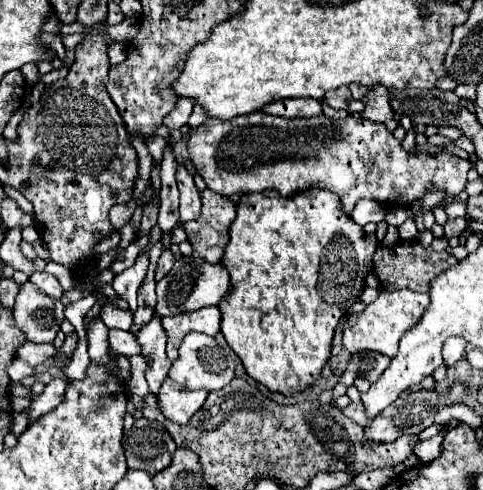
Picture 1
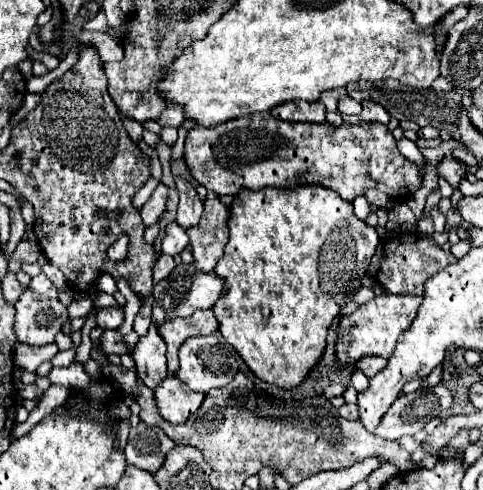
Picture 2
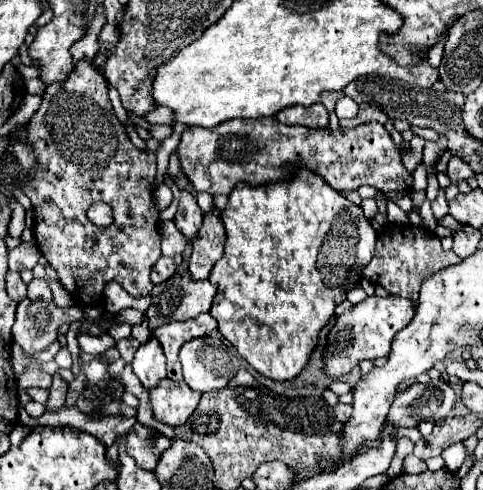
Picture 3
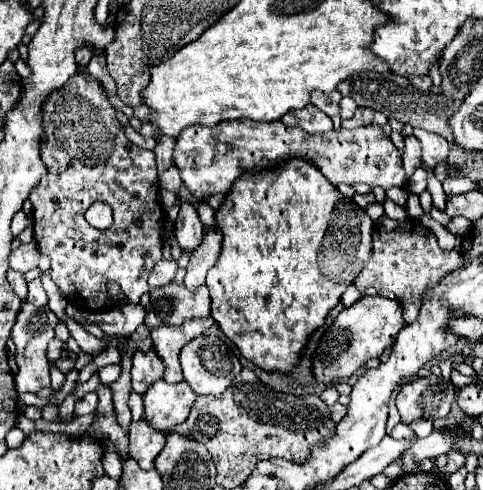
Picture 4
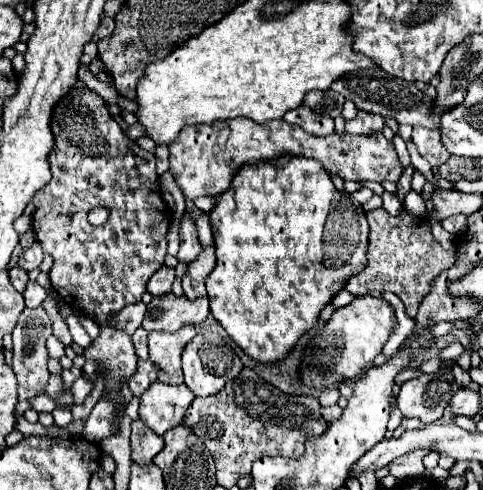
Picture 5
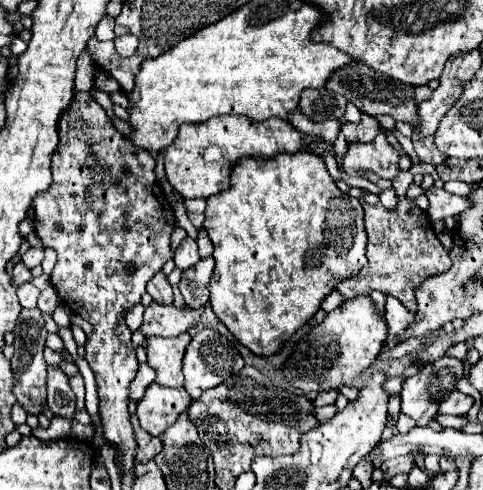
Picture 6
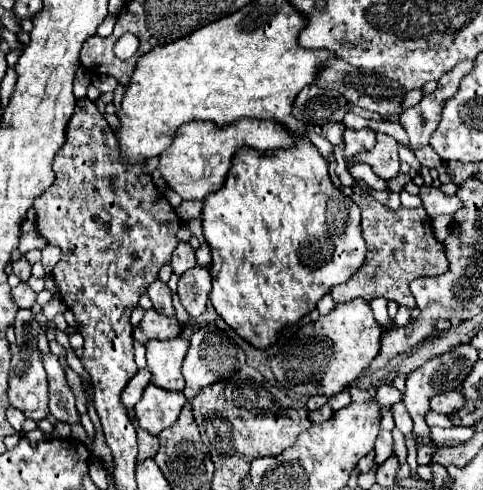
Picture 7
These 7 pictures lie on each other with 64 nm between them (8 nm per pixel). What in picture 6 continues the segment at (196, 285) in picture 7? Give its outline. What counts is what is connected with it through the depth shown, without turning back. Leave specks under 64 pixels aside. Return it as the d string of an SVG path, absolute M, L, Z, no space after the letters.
M204 258L196 266L182 272L182 280L178 288L188 308L196 310L208 304L208 284L210 284L212 270L214 270L214 258Z

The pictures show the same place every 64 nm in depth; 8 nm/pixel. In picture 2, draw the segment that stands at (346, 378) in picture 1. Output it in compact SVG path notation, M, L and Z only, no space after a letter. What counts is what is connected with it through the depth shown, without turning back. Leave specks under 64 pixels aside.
M362 358L358 364L356 364L356 370L362 370L366 376L374 376L376 372L380 372L386 364L386 358Z

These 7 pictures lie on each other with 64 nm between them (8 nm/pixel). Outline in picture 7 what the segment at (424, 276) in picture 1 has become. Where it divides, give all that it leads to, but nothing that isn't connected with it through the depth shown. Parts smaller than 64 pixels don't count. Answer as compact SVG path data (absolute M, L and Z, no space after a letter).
M358 192L352 194L352 200L362 208L362 236L368 252L364 264L352 274L352 278L332 288L330 296L338 304L350 302L354 298L362 298L370 304L374 298L382 296L412 310L416 302L408 284L420 276L444 274L448 270L444 244L434 238L430 216L424 212L424 208L398 208L396 212L388 210L378 200Z

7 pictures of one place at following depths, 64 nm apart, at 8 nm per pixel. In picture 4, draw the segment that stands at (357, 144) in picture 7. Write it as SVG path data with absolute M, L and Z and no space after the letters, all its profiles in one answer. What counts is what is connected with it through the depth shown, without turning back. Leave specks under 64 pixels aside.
M358 108L354 118L350 120L344 120L342 126L344 128L360 128L360 126L368 126L368 124L380 124L384 126L388 122L388 118L382 114L382 112L372 112L372 110L366 110L366 108Z

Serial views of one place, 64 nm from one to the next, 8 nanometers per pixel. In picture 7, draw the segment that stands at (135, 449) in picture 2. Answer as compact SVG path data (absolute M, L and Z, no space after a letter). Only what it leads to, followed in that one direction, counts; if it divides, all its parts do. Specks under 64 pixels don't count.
M136 428L138 432L138 462L146 460L146 458L154 458L158 452L158 438L152 436L150 432L146 432L144 428Z

